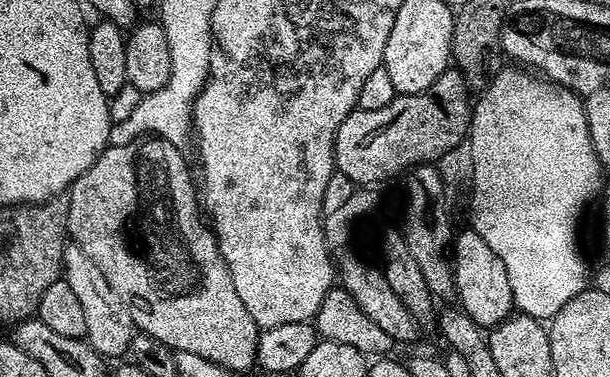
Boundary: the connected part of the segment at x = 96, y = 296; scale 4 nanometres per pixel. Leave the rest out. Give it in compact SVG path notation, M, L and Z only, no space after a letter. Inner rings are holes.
M73 242L67 243L62 255L62 263L64 278L68 282L68 286L72 286L76 299L80 302L81 309L84 310L86 343L96 349L104 358L122 355L125 357L130 351L130 344L136 335L136 329L124 302L120 302L116 290L112 290L112 286L108 286L108 278L104 278L104 274L100 274L100 270L96 270L92 258L88 258L88 254L84 254L84 250L80 250L80 246Z

